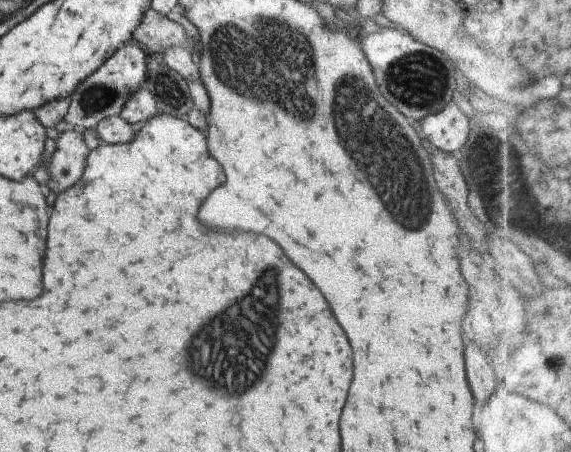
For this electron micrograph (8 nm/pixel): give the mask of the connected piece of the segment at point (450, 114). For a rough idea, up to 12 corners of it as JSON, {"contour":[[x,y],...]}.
{"contour":[[452,102],[419,123],[423,138],[452,153],[468,142],[476,118]]}

